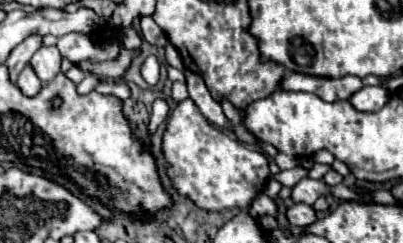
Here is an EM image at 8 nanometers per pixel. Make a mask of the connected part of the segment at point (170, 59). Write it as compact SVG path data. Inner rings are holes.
M171 43L165 47L165 58L168 65L177 69L184 68L184 63L182 62L182 58L180 58L178 50Z

